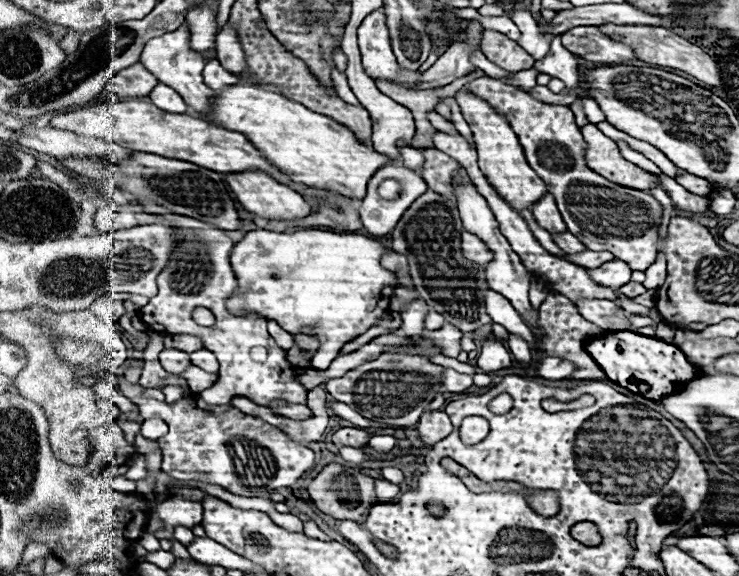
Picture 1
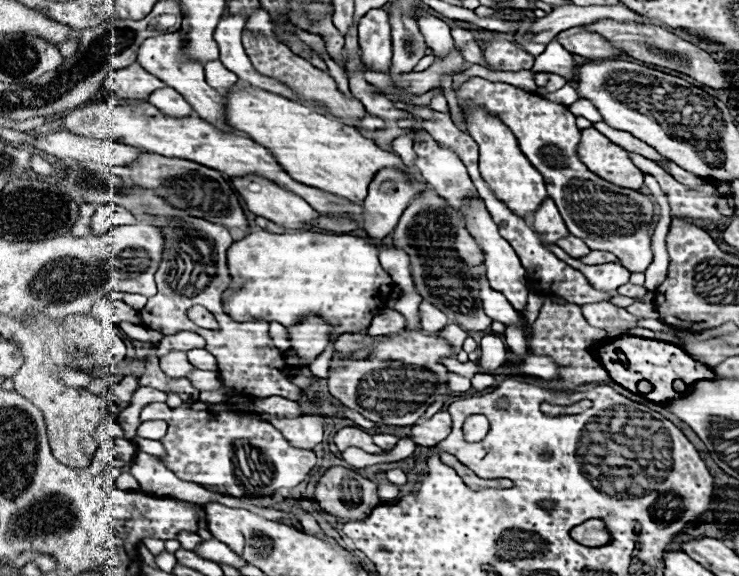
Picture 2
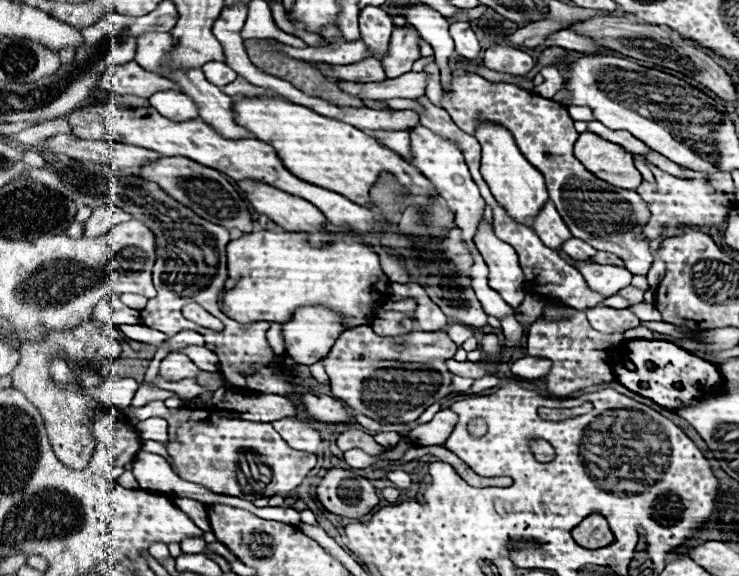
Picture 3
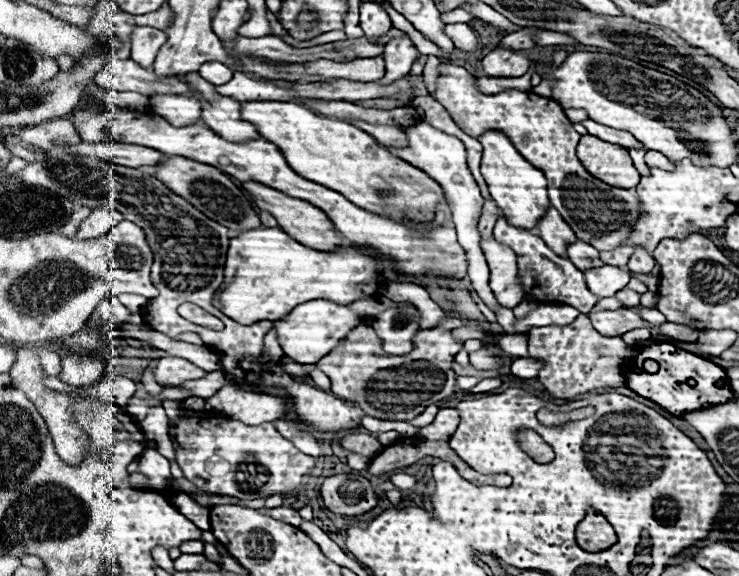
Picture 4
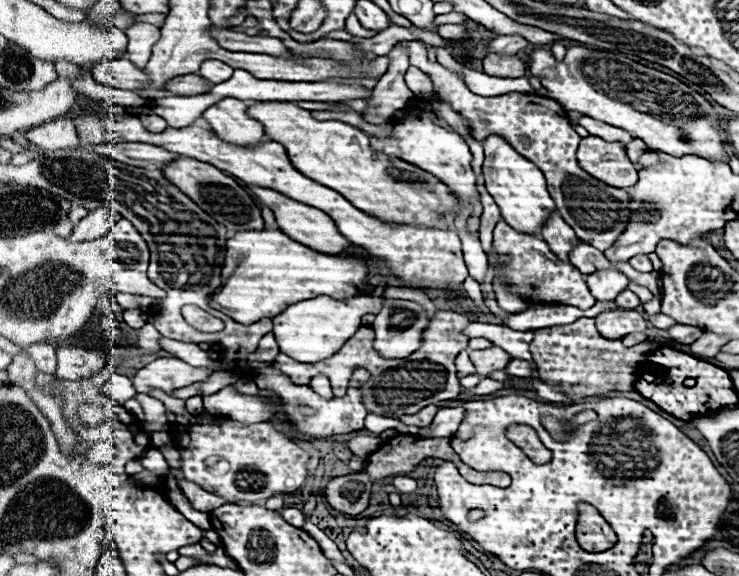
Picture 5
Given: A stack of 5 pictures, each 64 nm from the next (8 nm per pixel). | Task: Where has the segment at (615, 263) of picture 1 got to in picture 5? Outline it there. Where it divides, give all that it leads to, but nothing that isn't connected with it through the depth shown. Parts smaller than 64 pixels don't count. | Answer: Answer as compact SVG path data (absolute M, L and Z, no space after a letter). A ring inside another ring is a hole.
M614 268L594 272L594 274L586 276L586 282L588 282L588 288L590 288L592 296L598 302L614 300L618 296L618 292L622 292L622 288L626 288L630 284L630 280Z

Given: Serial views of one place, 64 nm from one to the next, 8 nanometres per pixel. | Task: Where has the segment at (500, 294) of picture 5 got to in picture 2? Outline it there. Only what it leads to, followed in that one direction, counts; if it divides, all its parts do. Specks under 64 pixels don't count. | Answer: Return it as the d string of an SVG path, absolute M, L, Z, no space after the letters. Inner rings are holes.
M476 204L476 206L466 206L462 208L462 214L466 216L468 222L468 232L474 236L474 240L478 240L478 246L482 248L486 260L486 274L488 274L488 282L494 290L502 292L506 296L506 300L520 312L526 306L526 296L528 296L528 280L526 280L526 270L522 268L516 252L512 250L512 246L498 234L498 226L492 222L488 210L484 204Z

